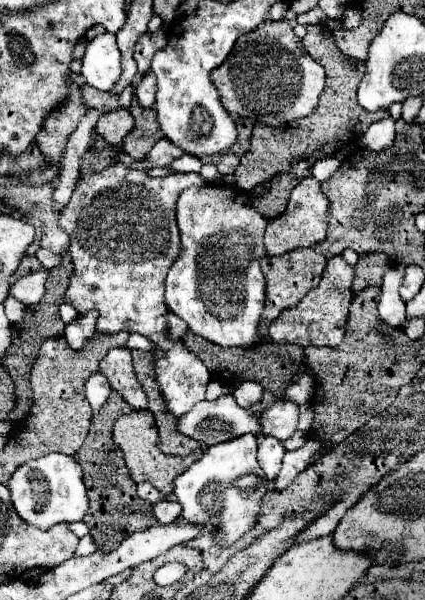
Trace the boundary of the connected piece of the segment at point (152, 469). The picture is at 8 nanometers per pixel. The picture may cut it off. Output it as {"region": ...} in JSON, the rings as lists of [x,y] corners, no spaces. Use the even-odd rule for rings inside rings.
{"region":[[[135,410],[131,414],[125,414],[125,416],[117,418],[115,428],[113,428],[113,442],[123,452],[125,466],[129,468],[131,478],[137,484],[139,482],[149,482],[165,494],[171,494],[173,492],[173,480],[203,456],[201,450],[191,452],[187,456],[167,456],[167,454],[163,454],[157,448],[157,426],[155,426],[153,414],[149,410]]]}

